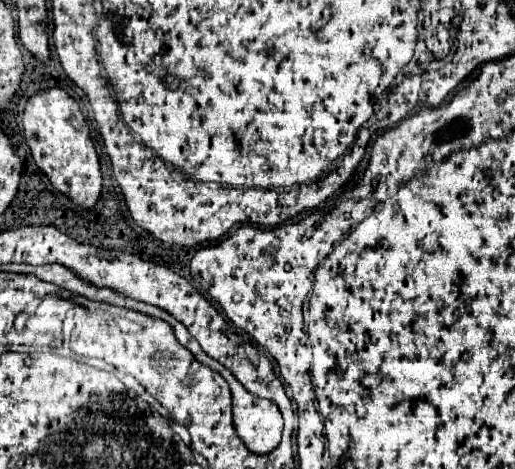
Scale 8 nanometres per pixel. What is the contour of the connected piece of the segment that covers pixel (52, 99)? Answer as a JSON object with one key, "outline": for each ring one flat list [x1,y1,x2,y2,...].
{"outline":[[58,86,42,90,28,98,22,122,36,166,50,178,56,190,68,194,80,206,92,208,100,196,102,176,90,130,78,102]]}

